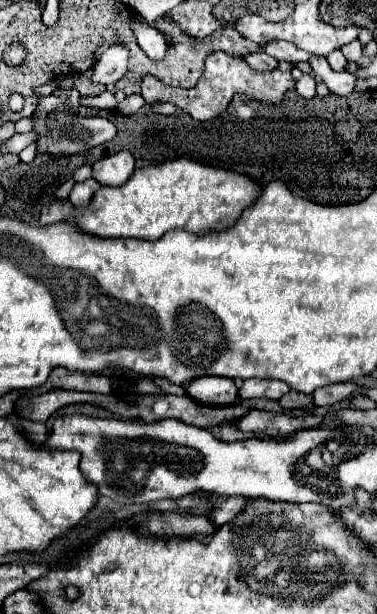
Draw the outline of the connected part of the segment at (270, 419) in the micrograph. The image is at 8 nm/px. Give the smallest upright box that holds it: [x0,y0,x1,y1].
[235,410,321,438]

